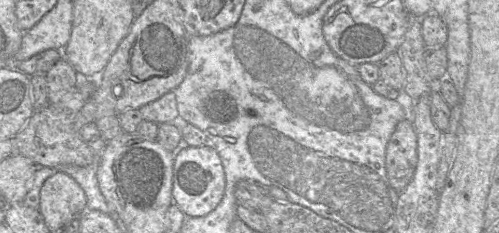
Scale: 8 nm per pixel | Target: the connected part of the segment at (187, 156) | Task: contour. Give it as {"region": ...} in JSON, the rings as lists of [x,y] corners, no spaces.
{"region":[[[184,144],[174,156],[173,202],[187,217],[209,214],[220,203],[225,191],[225,173],[217,151],[211,146],[192,147]]]}

